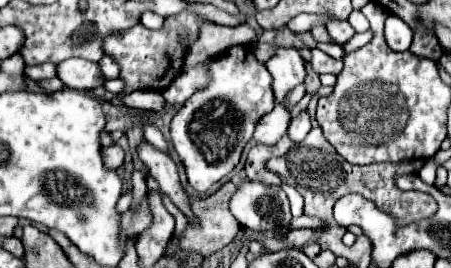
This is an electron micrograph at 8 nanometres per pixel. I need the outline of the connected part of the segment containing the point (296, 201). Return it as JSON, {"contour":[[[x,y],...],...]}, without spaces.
{"contour":[[[282,185],[282,189],[288,195],[288,201],[290,201],[290,207],[292,207],[292,215],[300,217],[302,215],[302,195],[294,187],[290,187],[290,185]]]}

